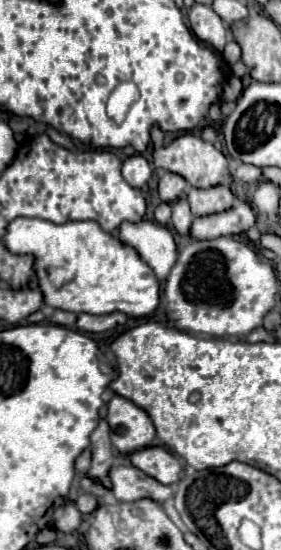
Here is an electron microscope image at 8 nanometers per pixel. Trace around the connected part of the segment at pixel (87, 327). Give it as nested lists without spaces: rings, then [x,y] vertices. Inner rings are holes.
[[[113,312],[109,316],[91,316],[91,314],[79,314],[77,316],[77,328],[83,332],[105,332],[115,328],[117,324],[125,324],[127,316],[121,316],[121,312]]]

